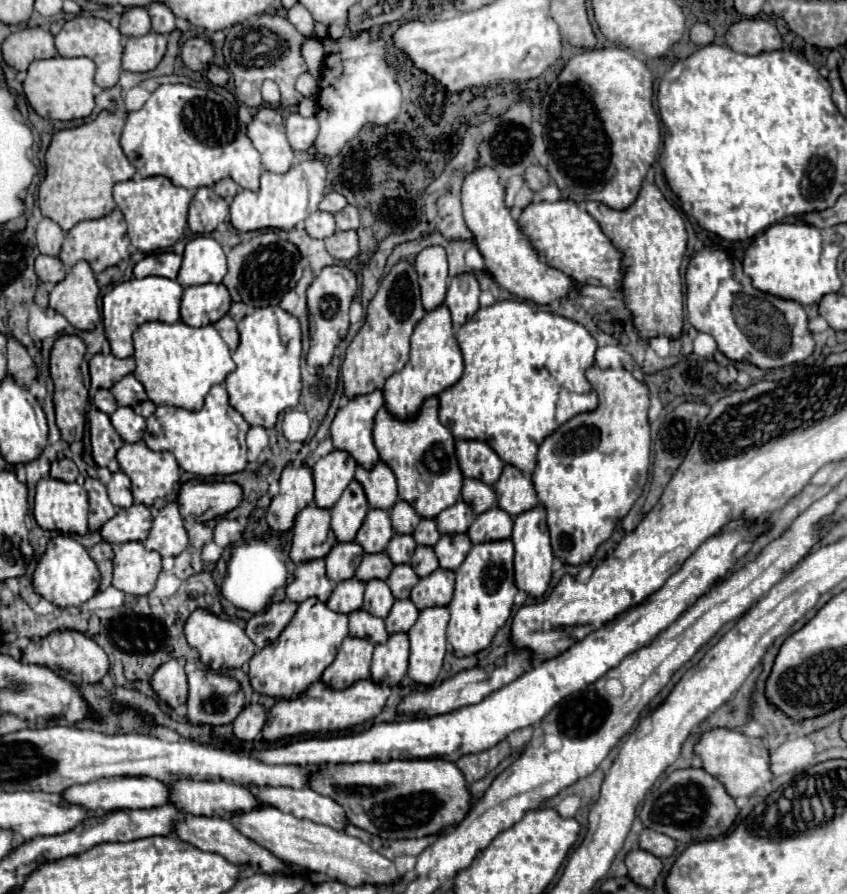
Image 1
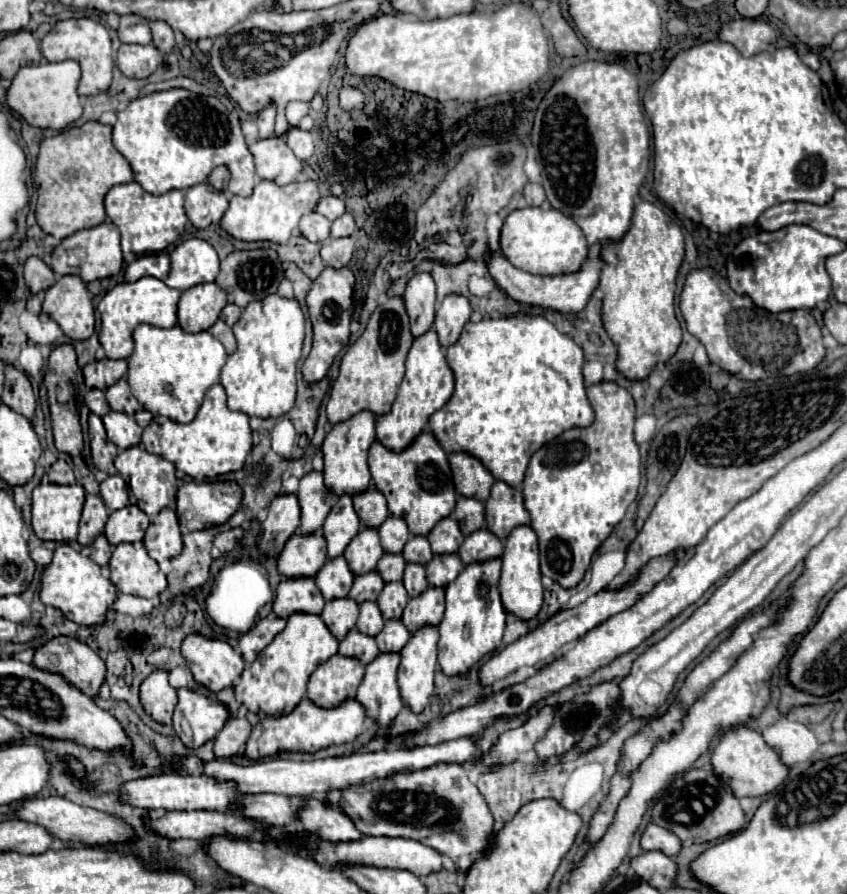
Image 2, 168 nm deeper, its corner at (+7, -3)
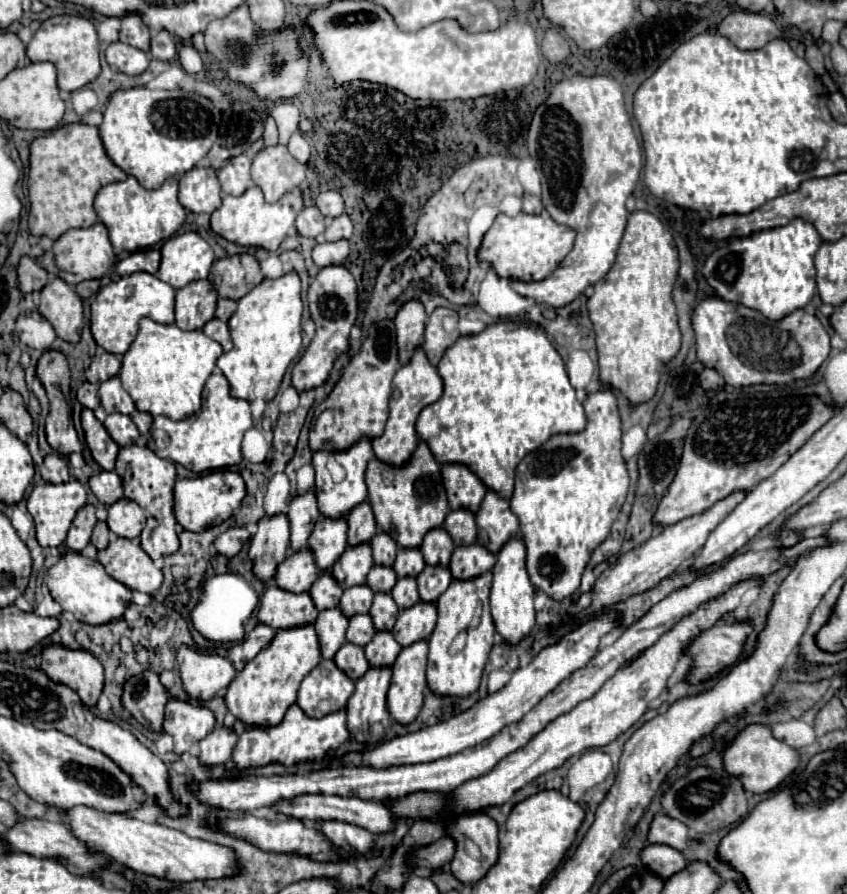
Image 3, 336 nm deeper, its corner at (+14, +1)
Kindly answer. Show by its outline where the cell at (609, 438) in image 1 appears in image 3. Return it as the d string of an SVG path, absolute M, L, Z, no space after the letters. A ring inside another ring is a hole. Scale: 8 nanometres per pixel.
M611 389L589 393L583 401L587 427L579 433L553 435L517 465L511 511L519 517L527 547L531 583L553 599L579 589L581 573L593 549L605 541L629 489L629 471L621 455L621 417Z

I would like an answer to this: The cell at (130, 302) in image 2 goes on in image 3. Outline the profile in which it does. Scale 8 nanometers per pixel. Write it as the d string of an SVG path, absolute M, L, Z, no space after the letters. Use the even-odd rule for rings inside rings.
M133 273L121 277L119 281L111 281L95 295L95 301L91 303L91 333L97 345L113 355L123 355L137 335L137 325L141 317L151 317L157 323L175 321L173 299L175 289L151 273Z

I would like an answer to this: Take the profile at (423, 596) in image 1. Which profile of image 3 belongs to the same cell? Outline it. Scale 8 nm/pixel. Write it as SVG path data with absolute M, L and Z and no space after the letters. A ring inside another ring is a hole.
M419 601L413 607L407 607L401 611L391 633L403 647L407 647L419 639L427 639L435 627L435 623L437 623L435 603Z

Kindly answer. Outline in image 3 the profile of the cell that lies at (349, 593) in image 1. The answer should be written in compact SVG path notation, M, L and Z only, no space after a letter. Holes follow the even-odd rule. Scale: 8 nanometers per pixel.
M339 607L335 609L323 609L317 615L317 621L313 623L319 643L321 643L321 655L323 659L333 659L337 647L345 643L345 633L349 627L349 617L343 615Z

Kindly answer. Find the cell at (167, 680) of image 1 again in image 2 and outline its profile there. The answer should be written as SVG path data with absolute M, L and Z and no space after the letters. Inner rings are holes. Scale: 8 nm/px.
M154 671L142 681L140 703L154 721L170 725L176 701L178 701L176 689L170 687L166 671Z

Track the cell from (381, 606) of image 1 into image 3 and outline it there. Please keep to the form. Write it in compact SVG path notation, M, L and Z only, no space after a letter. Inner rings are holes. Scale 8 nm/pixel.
M357 613L349 619L349 629L347 629L349 643L357 643L357 645L365 647L373 635L375 635L375 627L373 627L373 621L369 615Z

